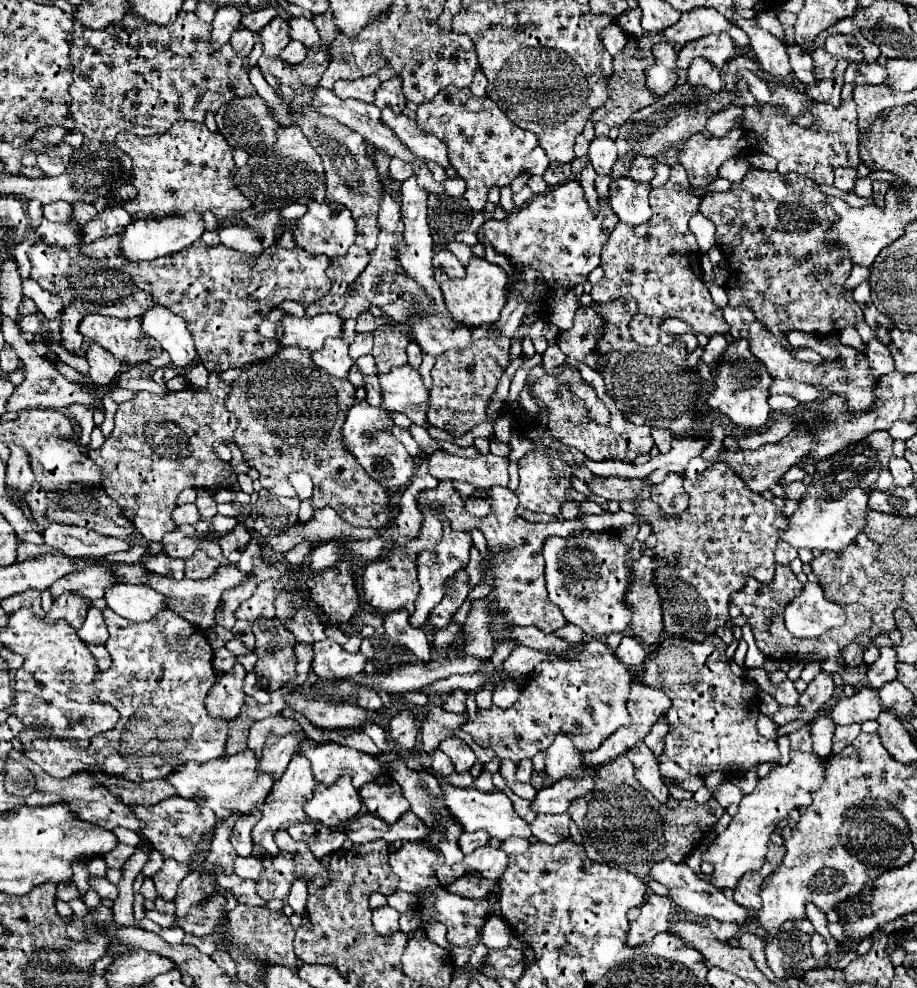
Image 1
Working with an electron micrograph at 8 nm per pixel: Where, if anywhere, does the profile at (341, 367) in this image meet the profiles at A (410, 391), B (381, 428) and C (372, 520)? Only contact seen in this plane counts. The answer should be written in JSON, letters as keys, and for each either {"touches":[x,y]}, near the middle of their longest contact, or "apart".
{"A":"apart","B":"apart","C":{"touches":[325,369]}}

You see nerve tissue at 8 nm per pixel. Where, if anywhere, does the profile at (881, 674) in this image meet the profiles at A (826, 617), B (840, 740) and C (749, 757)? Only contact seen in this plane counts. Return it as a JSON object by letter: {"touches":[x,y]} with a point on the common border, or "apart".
{"A":"apart","B":"apart","C":"apart"}

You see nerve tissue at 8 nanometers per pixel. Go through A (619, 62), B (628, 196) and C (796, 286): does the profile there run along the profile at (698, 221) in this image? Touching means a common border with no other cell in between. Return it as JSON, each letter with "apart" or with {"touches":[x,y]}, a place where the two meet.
{"A":"apart","B":"apart","C":{"touches":[711,222]}}

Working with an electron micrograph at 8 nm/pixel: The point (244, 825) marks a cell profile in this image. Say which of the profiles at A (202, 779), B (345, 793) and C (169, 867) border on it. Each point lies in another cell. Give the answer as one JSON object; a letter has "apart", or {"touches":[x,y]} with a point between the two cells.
{"A":{"touches":[250,811]},"B":"apart","C":"apart"}

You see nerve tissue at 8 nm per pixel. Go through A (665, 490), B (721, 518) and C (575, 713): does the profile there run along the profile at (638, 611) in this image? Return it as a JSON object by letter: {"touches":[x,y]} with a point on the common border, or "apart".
{"A":"apart","B":{"touches":[657,588]},"C":"apart"}

